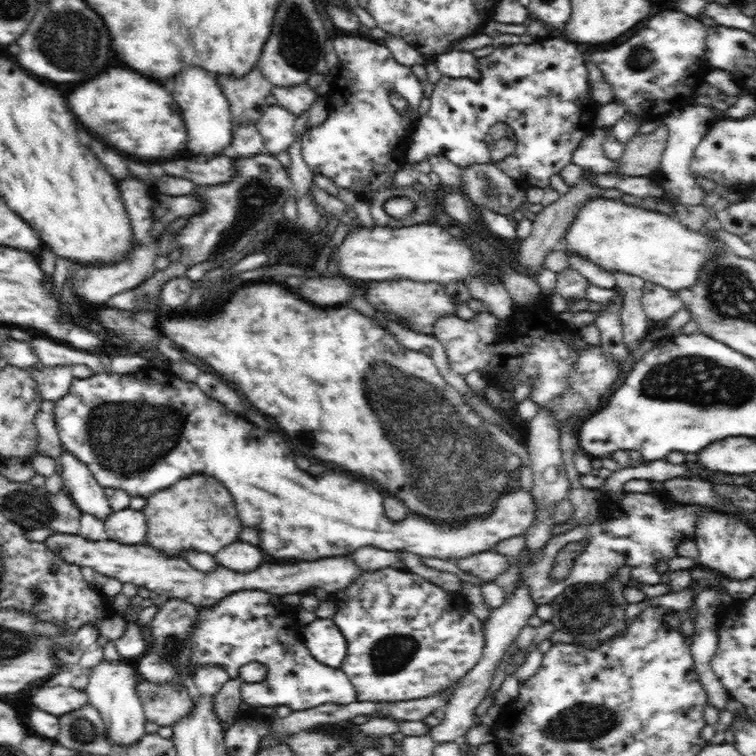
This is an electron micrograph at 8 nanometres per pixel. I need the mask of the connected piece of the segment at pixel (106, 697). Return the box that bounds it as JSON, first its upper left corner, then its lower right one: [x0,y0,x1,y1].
[86,659,144,745]

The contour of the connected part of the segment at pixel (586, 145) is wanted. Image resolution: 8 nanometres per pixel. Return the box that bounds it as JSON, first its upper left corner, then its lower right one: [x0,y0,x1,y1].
[572,127,619,173]

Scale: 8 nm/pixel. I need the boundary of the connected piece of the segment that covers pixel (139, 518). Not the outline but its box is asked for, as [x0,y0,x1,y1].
[104,507,148,545]

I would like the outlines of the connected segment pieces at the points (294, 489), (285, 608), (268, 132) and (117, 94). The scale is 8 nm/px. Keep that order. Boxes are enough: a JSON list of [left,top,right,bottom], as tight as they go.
[[54,368,537,562],[185,590,357,712],[256,106,296,156],[68,68,188,158]]

